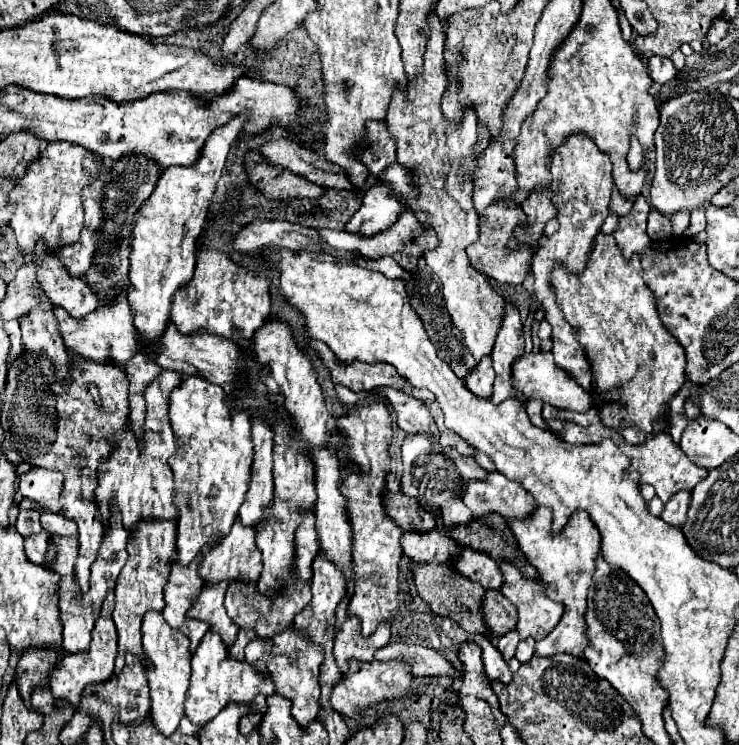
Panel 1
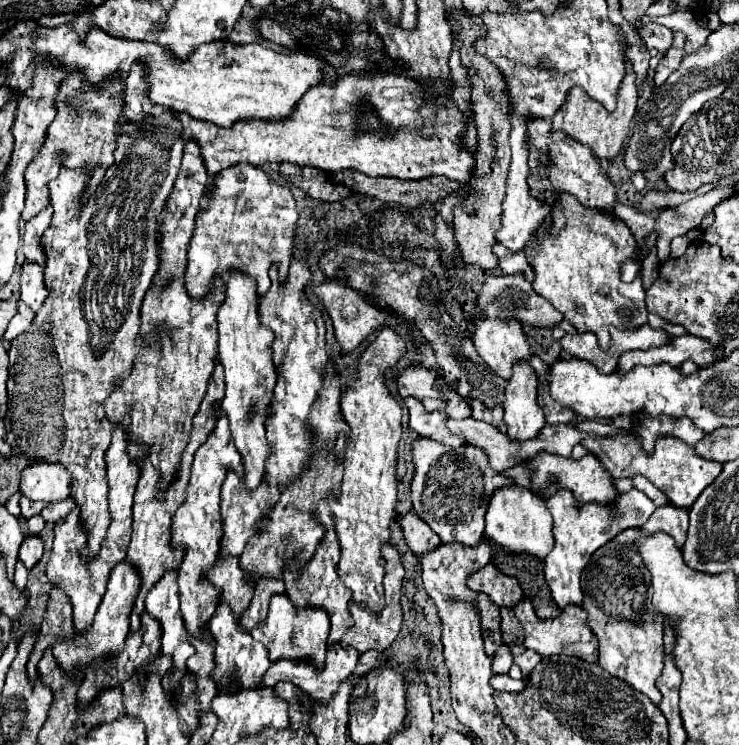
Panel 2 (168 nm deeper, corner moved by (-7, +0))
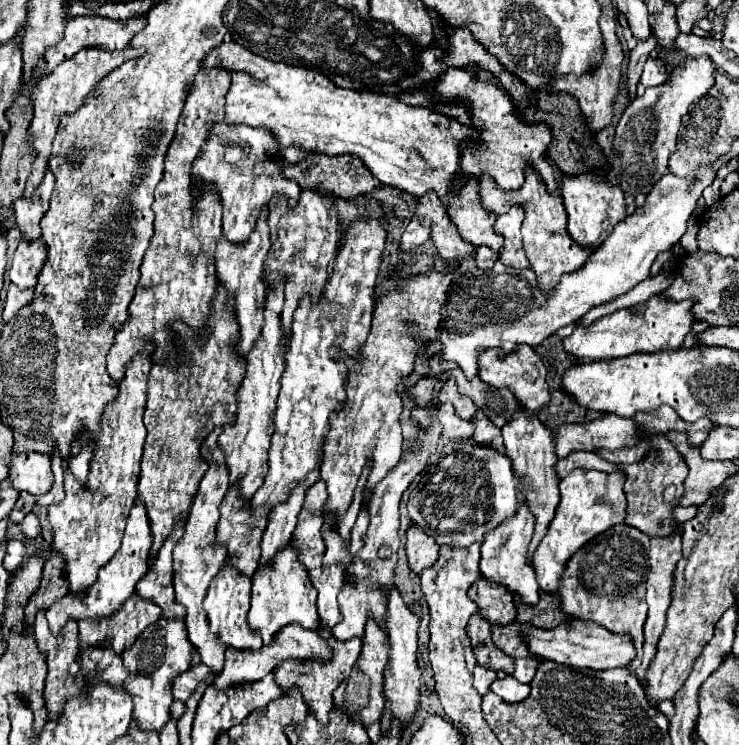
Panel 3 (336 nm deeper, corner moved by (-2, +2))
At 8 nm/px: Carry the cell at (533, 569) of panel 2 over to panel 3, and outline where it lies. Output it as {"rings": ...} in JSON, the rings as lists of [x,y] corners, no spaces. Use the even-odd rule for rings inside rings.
{"rings":[[[514,594],[514,604],[516,604],[516,620],[518,622],[528,622],[538,628],[552,628],[558,626],[566,614],[560,610],[560,596],[556,594],[544,594],[540,596],[540,602],[536,606],[528,606],[520,600],[518,594]]]}

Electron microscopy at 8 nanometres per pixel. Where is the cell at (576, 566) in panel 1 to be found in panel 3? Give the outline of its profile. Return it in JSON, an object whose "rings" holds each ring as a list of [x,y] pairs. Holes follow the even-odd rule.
{"rings":[[[578,468],[572,470],[566,478],[560,480],[560,504],[556,514],[546,530],[546,536],[538,544],[534,552],[534,570],[542,590],[558,592],[564,566],[572,554],[576,554],[590,538],[606,532],[614,524],[624,524],[626,520],[626,494],[624,494],[624,480],[622,472],[606,474],[598,470]]]}

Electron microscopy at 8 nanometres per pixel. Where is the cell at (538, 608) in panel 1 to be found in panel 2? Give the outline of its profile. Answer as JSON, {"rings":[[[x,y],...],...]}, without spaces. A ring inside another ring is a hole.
{"rings":[[[521,600],[521,604],[515,606],[515,616],[523,624],[523,644],[529,650],[535,650],[543,658],[565,654],[565,656],[577,656],[587,662],[597,662],[597,638],[589,632],[589,626],[585,624],[587,612],[583,612],[581,606],[567,606],[557,618],[541,620],[535,616],[535,610],[529,600]]]}

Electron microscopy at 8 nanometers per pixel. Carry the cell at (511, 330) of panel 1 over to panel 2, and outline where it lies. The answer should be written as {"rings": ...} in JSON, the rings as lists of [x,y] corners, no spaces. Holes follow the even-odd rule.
{"rings":[[[527,362],[515,364],[513,376],[511,376],[511,380],[507,382],[507,388],[505,388],[505,404],[503,404],[505,424],[509,426],[507,436],[511,440],[531,440],[531,438],[539,436],[541,428],[545,426],[545,414],[543,414],[541,406],[537,404],[537,386],[539,386],[537,374],[529,364]]]}

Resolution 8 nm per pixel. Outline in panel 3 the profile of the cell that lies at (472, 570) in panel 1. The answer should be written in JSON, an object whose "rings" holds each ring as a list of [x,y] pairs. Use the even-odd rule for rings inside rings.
{"rings":[[[480,576],[468,590],[468,596],[478,604],[480,614],[490,620],[490,624],[510,624],[516,618],[516,606],[512,594],[504,584],[488,582]]]}

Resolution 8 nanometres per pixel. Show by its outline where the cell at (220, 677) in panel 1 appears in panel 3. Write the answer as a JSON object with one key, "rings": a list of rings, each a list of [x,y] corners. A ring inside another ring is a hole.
{"rings":[[[224,564],[222,570],[218,572],[218,576],[210,584],[210,590],[204,598],[204,610],[208,614],[210,632],[214,636],[218,636],[218,640],[222,640],[228,648],[234,648],[234,650],[260,650],[264,646],[262,638],[258,638],[256,634],[250,634],[248,622],[246,622],[248,606],[250,606],[250,580],[242,578],[242,574],[238,574],[232,566]]]}

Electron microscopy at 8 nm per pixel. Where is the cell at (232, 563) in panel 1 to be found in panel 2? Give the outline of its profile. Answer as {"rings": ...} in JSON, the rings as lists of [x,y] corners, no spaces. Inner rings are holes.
{"rings":[[[229,472],[225,482],[223,482],[223,492],[221,492],[221,516],[223,516],[223,538],[221,538],[221,548],[225,554],[239,556],[243,548],[247,546],[247,540],[257,534],[257,526],[261,522],[261,516],[267,514],[273,506],[273,502],[279,498],[279,490],[271,488],[267,482],[259,484],[259,488],[247,492],[243,480],[235,474]]]}

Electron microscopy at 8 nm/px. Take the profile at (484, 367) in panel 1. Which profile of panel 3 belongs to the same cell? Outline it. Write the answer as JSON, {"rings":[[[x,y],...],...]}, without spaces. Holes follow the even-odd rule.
{"rings":[[[478,412],[470,422],[472,422],[474,428],[476,428],[474,440],[476,440],[478,444],[488,444],[488,442],[492,442],[496,436],[500,436],[500,428],[494,426],[494,424],[492,424],[486,416],[482,416],[480,412]]]}

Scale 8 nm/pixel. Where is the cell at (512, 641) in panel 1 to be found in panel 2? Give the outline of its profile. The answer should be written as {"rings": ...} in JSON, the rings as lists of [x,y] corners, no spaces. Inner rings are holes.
{"rings":[[[503,644],[503,646],[499,648],[499,652],[493,654],[493,664],[491,664],[493,674],[507,674],[511,664],[513,664],[513,654],[511,654],[509,648]]]}

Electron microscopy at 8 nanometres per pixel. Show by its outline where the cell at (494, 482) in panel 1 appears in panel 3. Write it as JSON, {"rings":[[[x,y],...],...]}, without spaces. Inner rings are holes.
{"rings":[[[520,502],[516,514],[512,518],[506,518],[500,522],[492,532],[484,534],[482,542],[482,558],[480,558],[480,572],[484,578],[490,582],[500,582],[506,584],[510,592],[518,592],[522,602],[526,604],[536,604],[538,602],[538,582],[534,568],[528,562],[528,546],[534,536],[534,514],[530,512],[530,506],[526,502]]]}

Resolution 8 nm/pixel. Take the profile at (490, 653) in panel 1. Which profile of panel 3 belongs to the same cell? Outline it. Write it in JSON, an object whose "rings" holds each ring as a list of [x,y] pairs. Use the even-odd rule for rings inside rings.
{"rings":[[[506,676],[506,678],[498,678],[492,682],[490,686],[490,692],[494,692],[496,696],[500,696],[504,702],[520,702],[524,700],[528,694],[530,694],[530,686],[528,684],[522,684],[518,682],[514,676]]]}

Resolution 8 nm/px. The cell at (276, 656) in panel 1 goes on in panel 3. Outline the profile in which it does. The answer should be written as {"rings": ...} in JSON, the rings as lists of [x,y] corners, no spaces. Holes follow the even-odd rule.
{"rings":[[[288,546],[272,558],[272,566],[258,570],[252,576],[252,598],[248,610],[248,626],[254,634],[258,634],[264,644],[272,644],[276,634],[290,626],[300,624],[306,630],[318,630],[320,618],[316,610],[316,588],[312,586],[306,568],[298,562],[298,554]]]}

